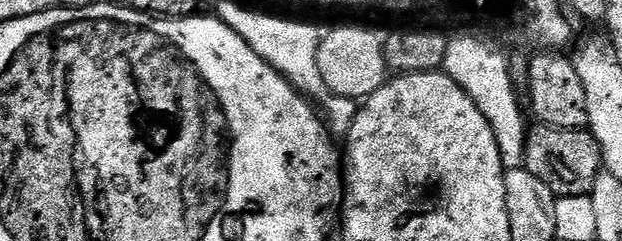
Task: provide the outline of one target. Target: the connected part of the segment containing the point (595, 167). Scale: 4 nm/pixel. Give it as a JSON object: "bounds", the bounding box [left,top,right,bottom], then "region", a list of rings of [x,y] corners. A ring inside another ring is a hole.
{"bounds":[523,123,603,197],"region":[[[541,123],[534,127],[526,133],[523,163],[527,172],[541,178],[556,197],[588,195],[603,168],[601,146],[594,134],[581,128],[551,128]]]}

